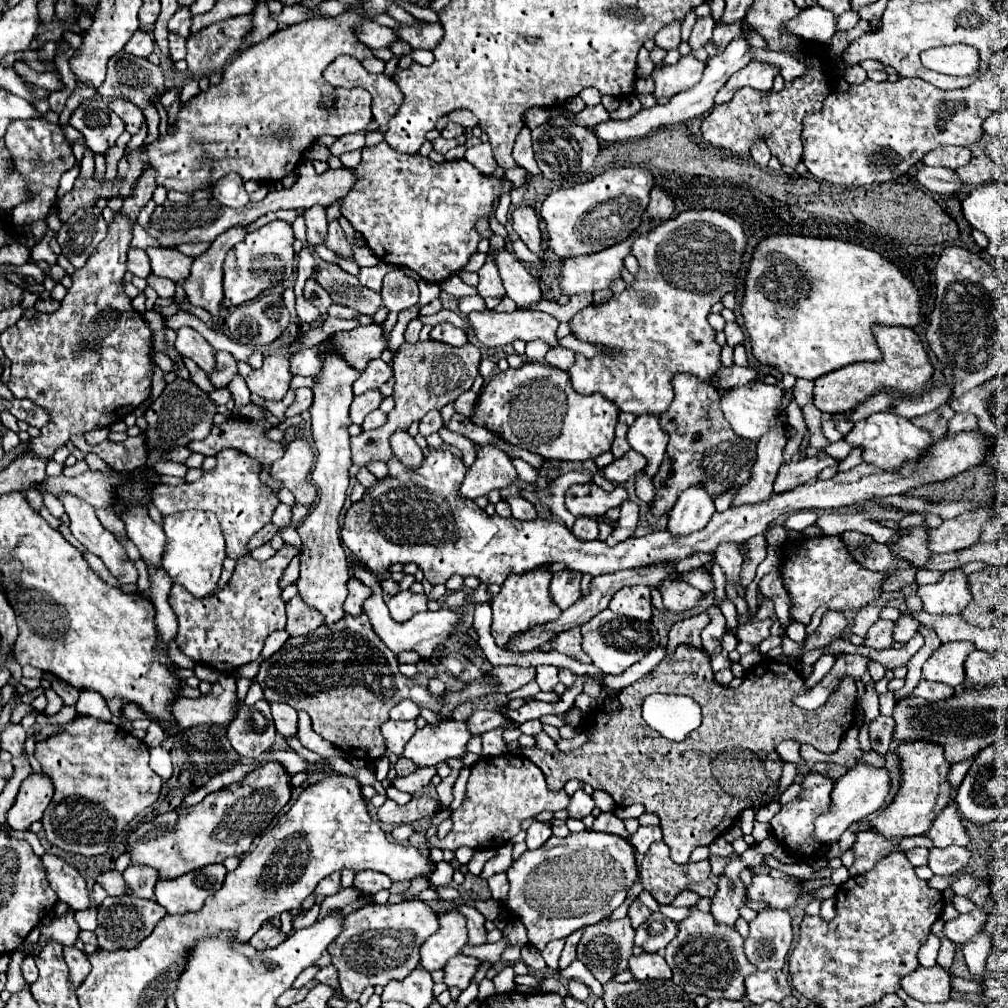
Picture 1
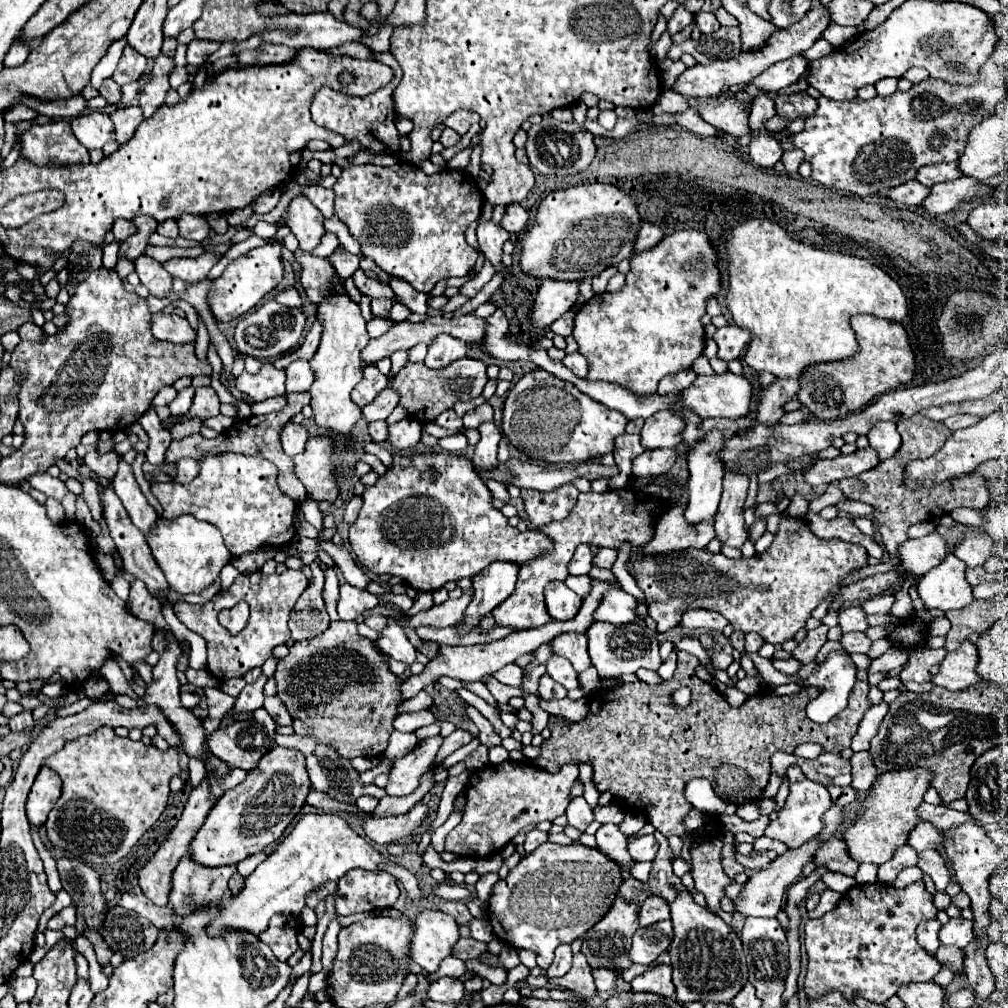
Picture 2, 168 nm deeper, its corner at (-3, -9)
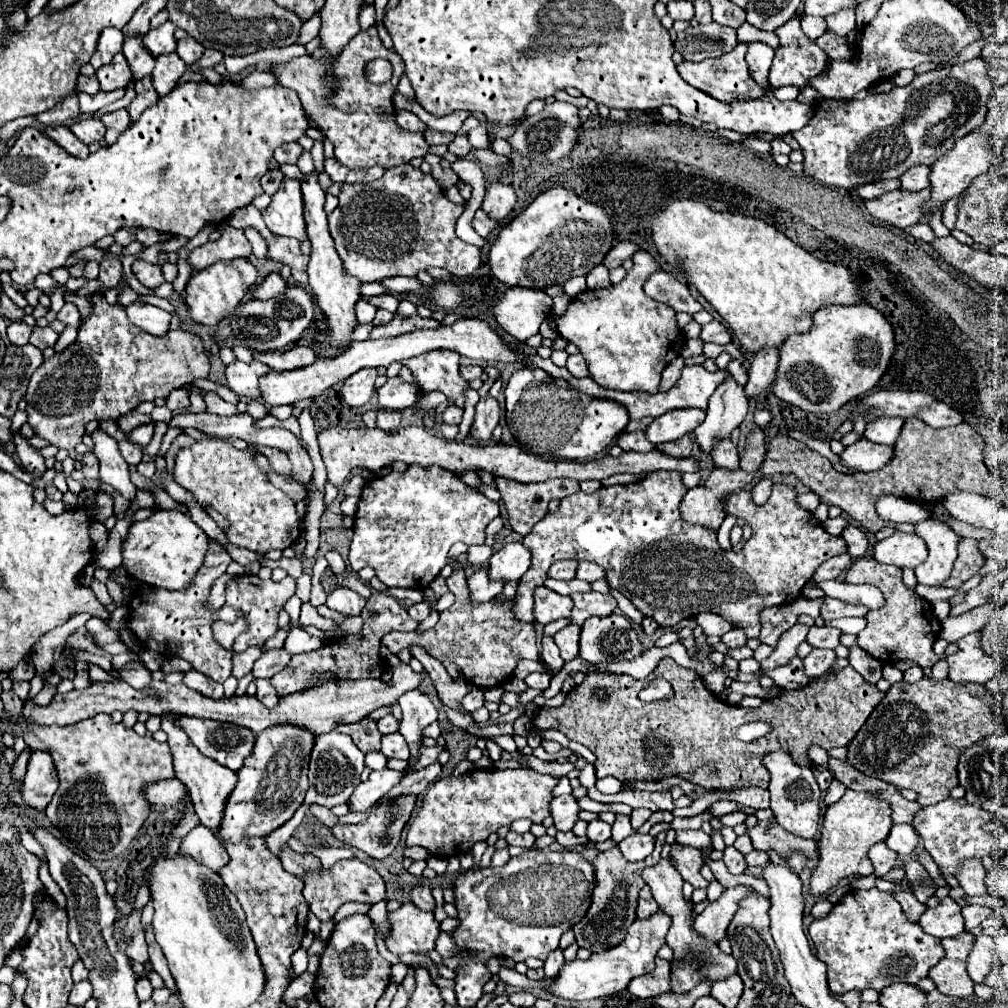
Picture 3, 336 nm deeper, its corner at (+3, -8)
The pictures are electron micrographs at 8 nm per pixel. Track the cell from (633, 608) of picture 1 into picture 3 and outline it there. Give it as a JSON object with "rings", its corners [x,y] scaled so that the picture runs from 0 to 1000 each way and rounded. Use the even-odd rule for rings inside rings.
{"rings":[[[592,586],[584,588],[566,588],[566,594],[570,598],[566,608],[566,618],[578,620],[582,612],[586,610],[606,610],[612,604],[612,596],[606,590],[598,590]]]}

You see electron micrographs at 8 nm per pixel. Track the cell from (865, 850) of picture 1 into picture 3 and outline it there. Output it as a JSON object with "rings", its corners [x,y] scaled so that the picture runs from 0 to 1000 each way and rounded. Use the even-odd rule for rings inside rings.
{"rings":[[[769,813],[753,814],[749,822],[741,824],[747,834],[747,840],[753,844],[771,844],[775,850],[785,850],[789,844],[795,844],[801,852],[813,850],[813,838],[809,832],[797,832],[781,826]]]}

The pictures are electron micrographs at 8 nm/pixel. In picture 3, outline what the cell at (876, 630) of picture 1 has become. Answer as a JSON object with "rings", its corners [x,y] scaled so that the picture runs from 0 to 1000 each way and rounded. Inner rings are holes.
{"rings":[[[818,620],[818,622],[805,622],[803,624],[803,632],[801,632],[801,636],[807,640],[807,642],[820,642],[820,644],[828,644],[834,636],[832,636],[832,632],[834,632],[834,624],[830,624],[830,622],[822,622],[822,620]]]}

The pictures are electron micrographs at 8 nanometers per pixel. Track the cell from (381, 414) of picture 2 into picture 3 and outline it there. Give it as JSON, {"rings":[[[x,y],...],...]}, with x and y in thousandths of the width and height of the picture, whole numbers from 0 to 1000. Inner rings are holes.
{"rings":[[[388,374],[380,384],[374,386],[374,404],[384,408],[400,408],[408,404],[416,396],[414,386],[408,380],[396,378],[396,374]]]}

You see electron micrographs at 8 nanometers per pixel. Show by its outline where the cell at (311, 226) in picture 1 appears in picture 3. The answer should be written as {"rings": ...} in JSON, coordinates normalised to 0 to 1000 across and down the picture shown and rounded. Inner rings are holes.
{"rings":[[[281,178],[277,189],[269,195],[267,205],[259,209],[267,229],[277,235],[305,239],[305,223],[301,217],[301,191],[297,180]]]}

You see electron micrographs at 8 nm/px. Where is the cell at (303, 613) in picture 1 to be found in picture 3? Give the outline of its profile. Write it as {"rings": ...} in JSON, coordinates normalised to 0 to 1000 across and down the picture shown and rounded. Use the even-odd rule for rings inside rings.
{"rings":[[[301,568],[297,574],[295,574],[295,592],[299,592],[299,596],[307,596],[307,586],[309,586],[309,570]]]}

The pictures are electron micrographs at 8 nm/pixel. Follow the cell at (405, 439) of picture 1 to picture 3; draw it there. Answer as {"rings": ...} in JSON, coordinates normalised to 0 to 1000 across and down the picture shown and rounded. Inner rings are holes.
{"rings":[[[376,408],[374,412],[374,424],[384,428],[384,430],[390,430],[394,424],[398,422],[398,412],[396,410],[384,410],[384,408]]]}

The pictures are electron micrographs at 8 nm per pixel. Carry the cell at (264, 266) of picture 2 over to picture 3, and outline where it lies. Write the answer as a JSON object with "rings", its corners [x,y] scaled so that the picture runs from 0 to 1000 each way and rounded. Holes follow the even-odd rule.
{"rings":[[[229,257],[229,259],[215,259],[213,263],[197,269],[191,273],[184,287],[184,301],[188,305],[189,314],[199,322],[215,322],[219,316],[223,316],[227,311],[233,309],[233,305],[239,301],[239,297],[245,293],[245,289],[257,281],[257,269],[251,261],[245,257]]]}

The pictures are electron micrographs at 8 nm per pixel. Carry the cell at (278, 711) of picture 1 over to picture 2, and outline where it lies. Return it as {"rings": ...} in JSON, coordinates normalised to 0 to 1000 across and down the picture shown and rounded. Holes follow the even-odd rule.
{"rings":[[[269,690],[269,692],[263,692],[263,698],[261,702],[267,706],[267,710],[277,718],[277,720],[289,720],[289,712],[287,712],[287,706],[283,704],[283,698],[275,692],[275,690]]]}

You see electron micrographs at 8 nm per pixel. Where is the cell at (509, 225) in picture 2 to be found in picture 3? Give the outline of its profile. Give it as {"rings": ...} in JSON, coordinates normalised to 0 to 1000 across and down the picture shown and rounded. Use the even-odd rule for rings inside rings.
{"rings":[[[489,182],[483,188],[477,203],[477,207],[497,223],[501,223],[501,217],[505,215],[509,205],[511,205],[511,189],[503,182]]]}

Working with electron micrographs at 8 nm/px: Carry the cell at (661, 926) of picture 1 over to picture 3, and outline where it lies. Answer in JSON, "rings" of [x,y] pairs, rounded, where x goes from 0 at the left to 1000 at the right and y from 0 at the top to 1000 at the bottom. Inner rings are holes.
{"rings":[[[658,904],[638,914],[632,912],[622,922],[620,932],[610,941],[590,945],[582,953],[570,951],[566,955],[561,955],[561,959],[557,961],[555,969],[551,969],[551,975],[549,979],[545,979],[545,983],[553,989],[580,993],[580,991],[590,991],[590,989],[604,989],[612,985],[610,981],[620,981],[628,969],[634,969],[650,959],[650,947],[660,938],[660,928],[664,920],[666,920],[666,910],[660,910]]]}

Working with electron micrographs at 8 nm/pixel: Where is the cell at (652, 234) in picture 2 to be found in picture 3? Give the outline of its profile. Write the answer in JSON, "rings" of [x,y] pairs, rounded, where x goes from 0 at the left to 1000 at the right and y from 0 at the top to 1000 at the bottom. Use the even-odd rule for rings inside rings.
{"rings":[[[614,239],[614,241],[602,251],[602,255],[598,257],[598,263],[600,263],[602,267],[610,267],[610,265],[614,265],[620,257],[626,257],[632,249],[634,249],[634,243],[632,243],[632,241],[628,241],[628,239]]]}

